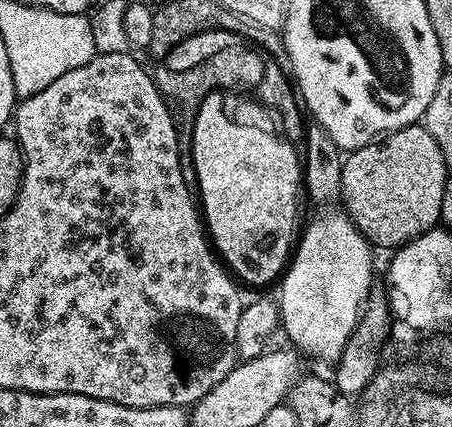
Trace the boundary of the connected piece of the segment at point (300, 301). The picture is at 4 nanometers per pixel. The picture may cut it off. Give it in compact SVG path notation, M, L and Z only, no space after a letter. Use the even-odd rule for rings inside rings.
M337 208L321 218L316 218L308 227L303 227L298 241L294 246L294 253L279 279L280 294L280 324L282 334L289 338L291 345L303 355L309 354L320 362L335 364L344 355L346 344L350 336L356 333L356 326L360 323L360 315L373 293L372 287L372 253L374 247L364 233L352 223L343 209Z

